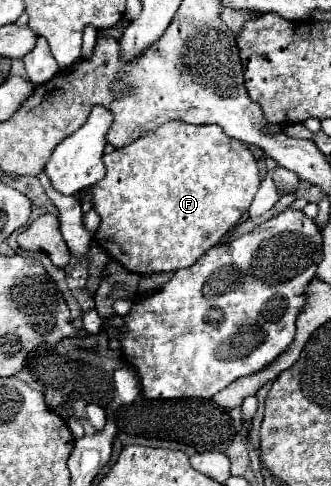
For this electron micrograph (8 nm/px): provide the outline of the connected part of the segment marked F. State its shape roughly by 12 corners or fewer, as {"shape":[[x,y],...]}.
{"shape":[[163,124],[103,156],[97,242],[189,268],[259,170],[219,126]]}

